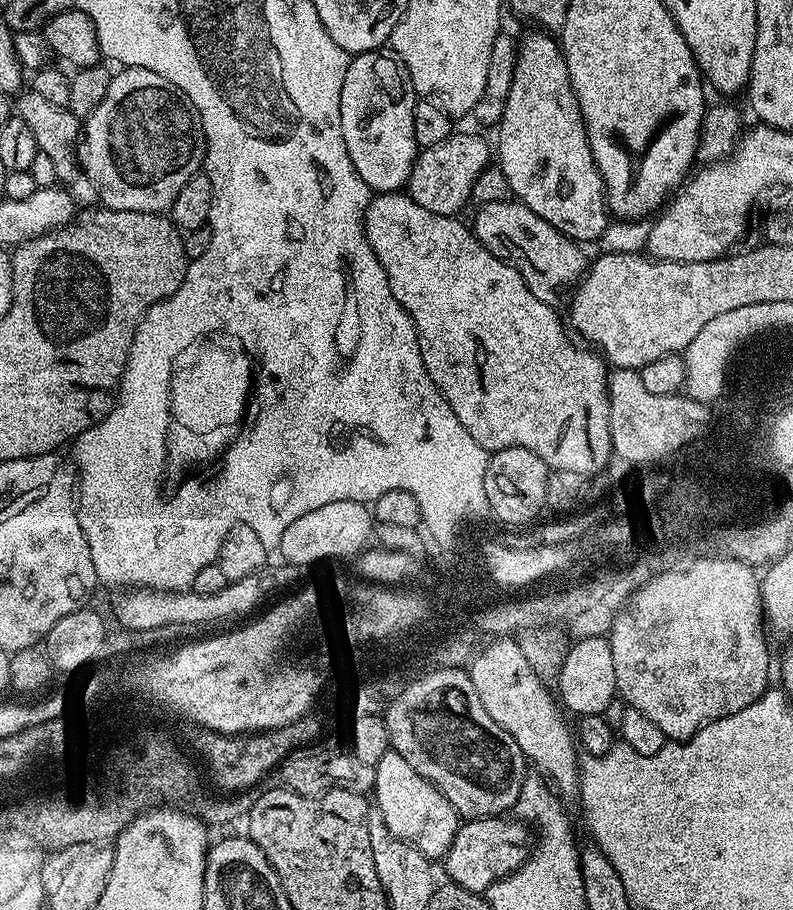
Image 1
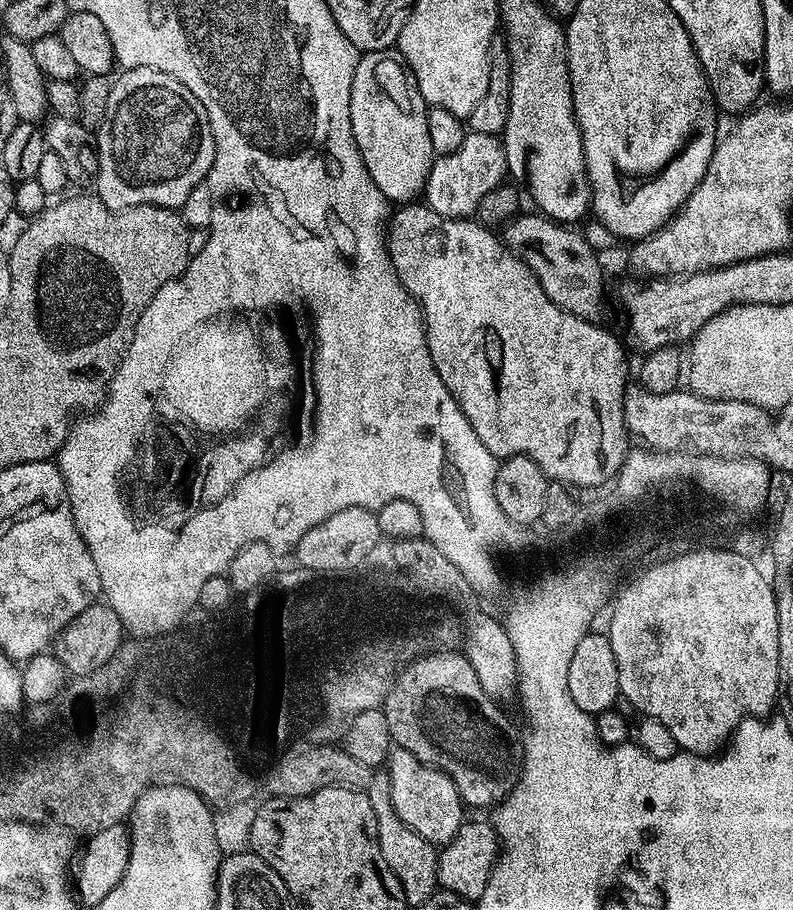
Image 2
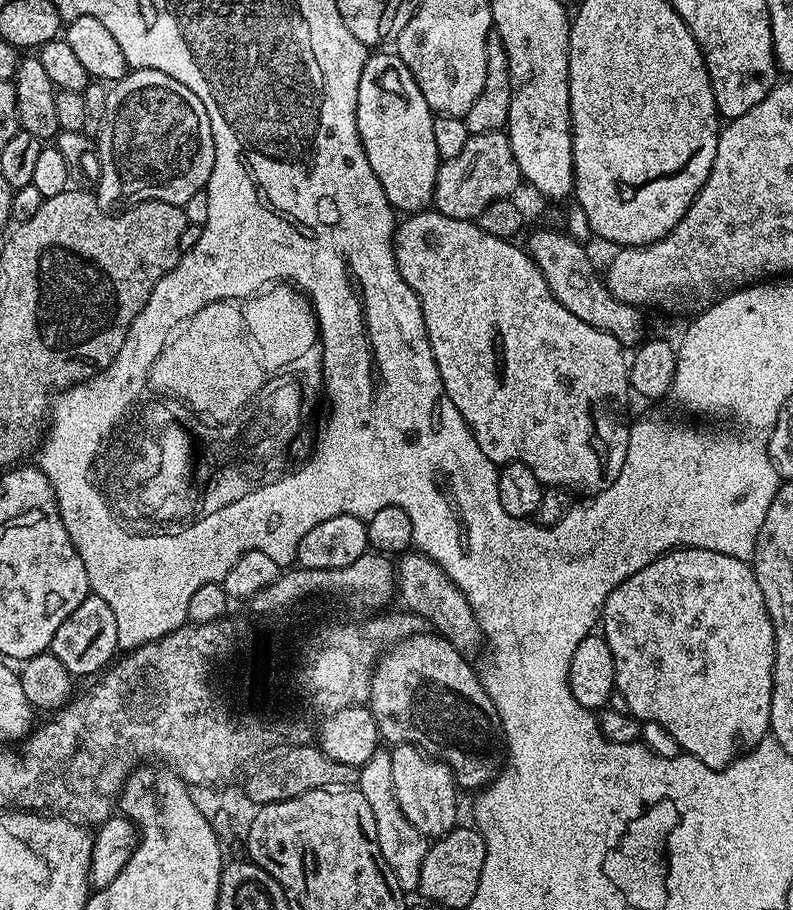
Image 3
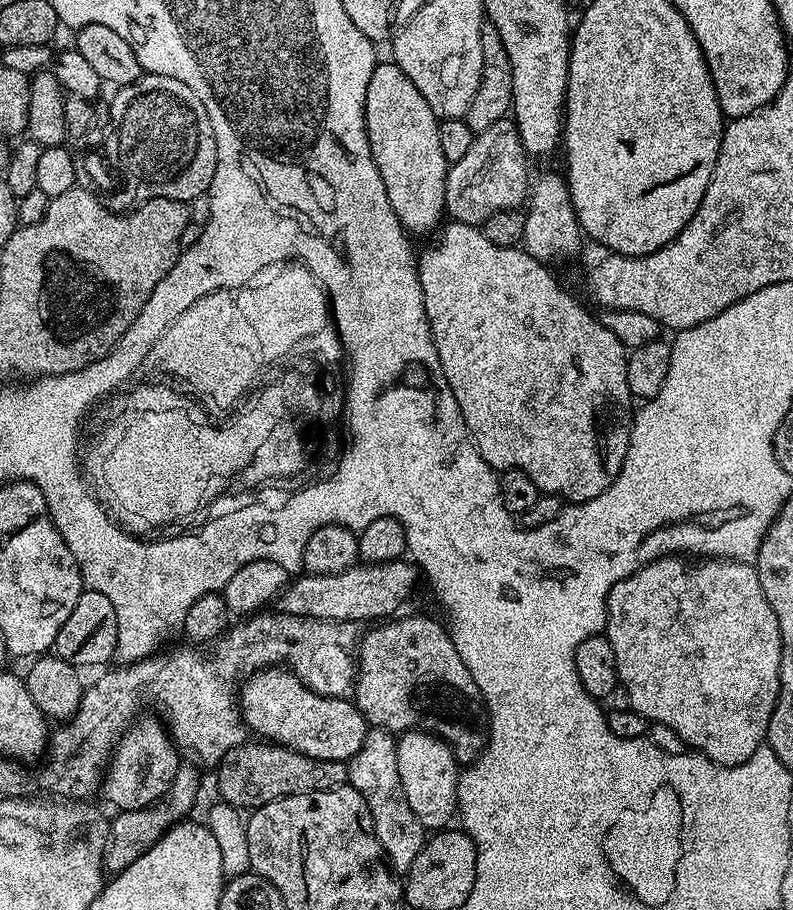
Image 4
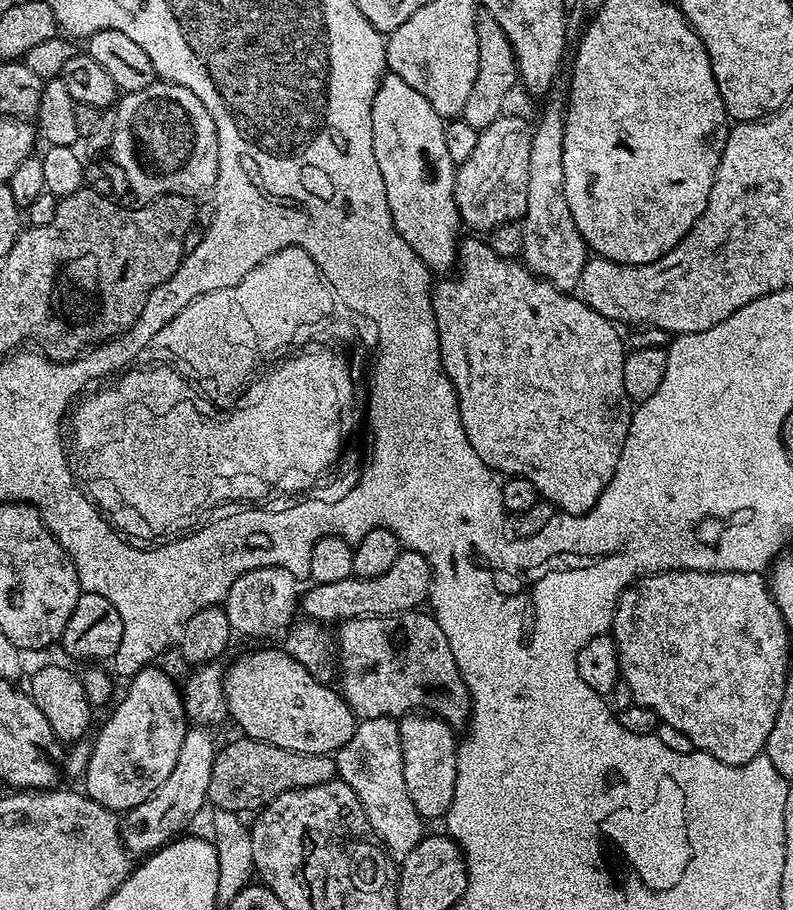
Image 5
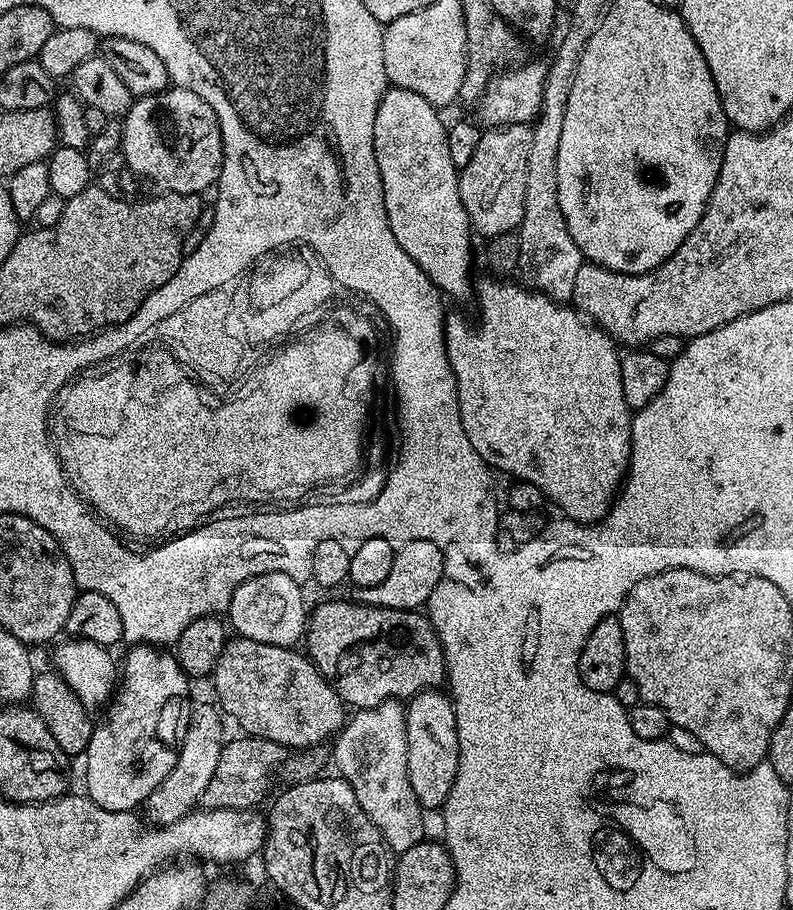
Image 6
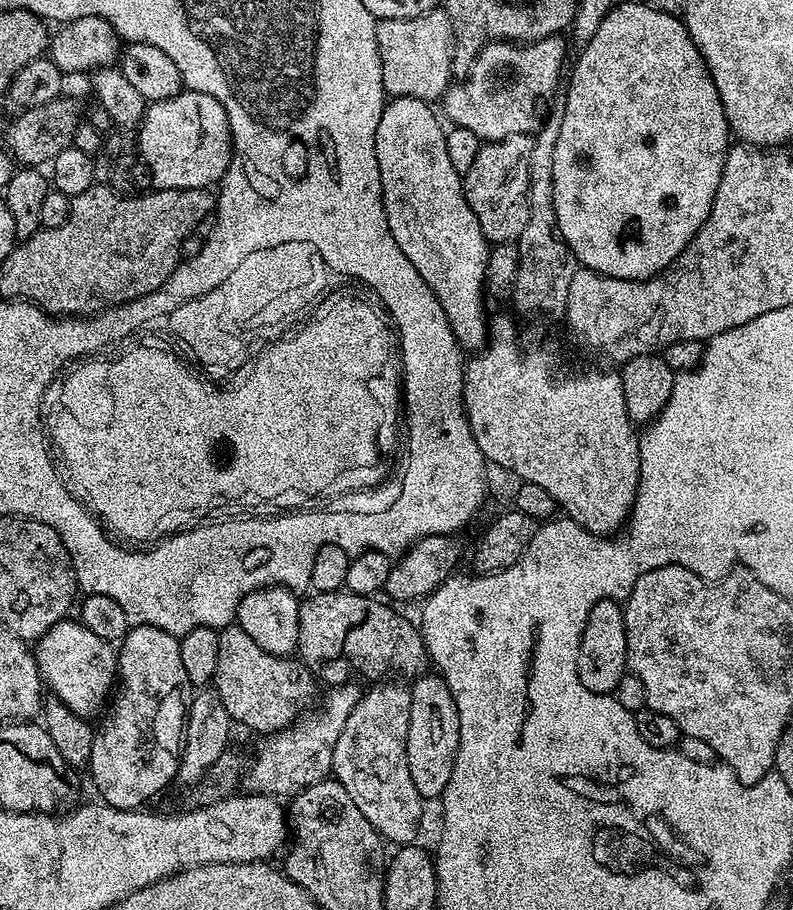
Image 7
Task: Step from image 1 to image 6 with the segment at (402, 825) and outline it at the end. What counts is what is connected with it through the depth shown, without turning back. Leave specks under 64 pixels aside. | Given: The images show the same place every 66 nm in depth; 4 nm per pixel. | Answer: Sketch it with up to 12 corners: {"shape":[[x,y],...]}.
{"shape":[[443,691],[407,701],[410,790],[443,809],[458,774],[456,710]]}

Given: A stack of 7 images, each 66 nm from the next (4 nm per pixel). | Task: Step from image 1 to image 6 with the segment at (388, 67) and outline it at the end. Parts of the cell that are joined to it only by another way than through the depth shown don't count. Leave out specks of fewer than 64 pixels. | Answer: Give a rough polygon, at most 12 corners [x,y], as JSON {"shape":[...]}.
{"shape":[[389,87],[374,158],[394,238],[445,297],[472,223],[441,113]]}

